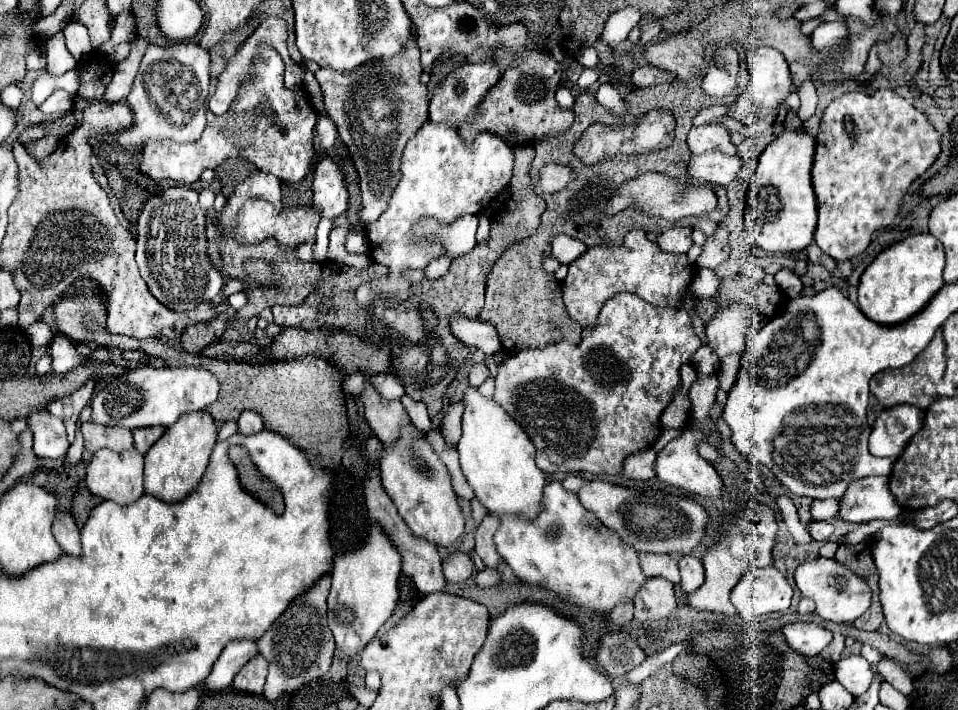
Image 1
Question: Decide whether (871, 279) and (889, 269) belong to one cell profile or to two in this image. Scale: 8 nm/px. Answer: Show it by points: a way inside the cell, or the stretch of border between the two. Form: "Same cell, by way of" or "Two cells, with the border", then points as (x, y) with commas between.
Same cell, by way of (872, 284), (879, 276)

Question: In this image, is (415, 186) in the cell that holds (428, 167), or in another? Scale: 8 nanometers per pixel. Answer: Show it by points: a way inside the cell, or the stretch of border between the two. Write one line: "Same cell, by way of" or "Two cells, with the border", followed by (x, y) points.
Same cell, by way of (424, 178)

